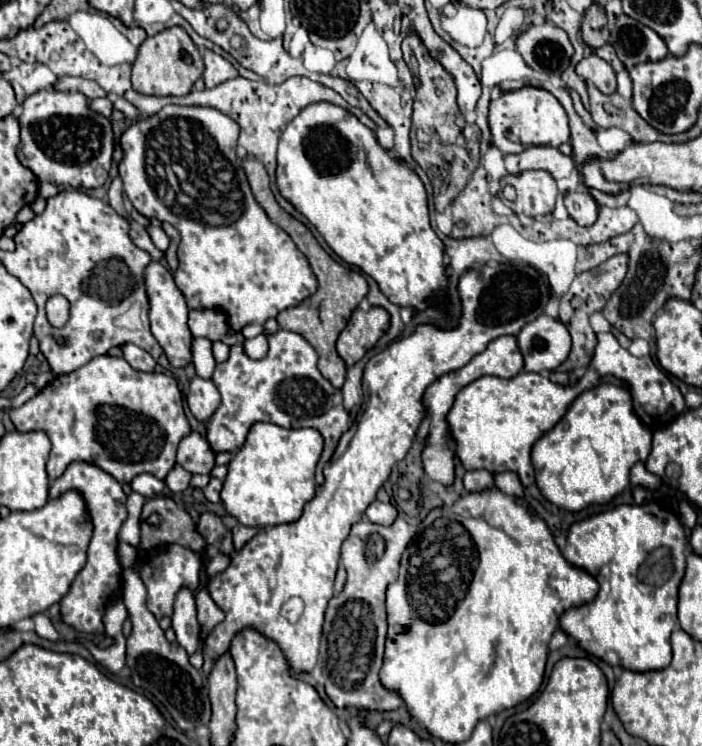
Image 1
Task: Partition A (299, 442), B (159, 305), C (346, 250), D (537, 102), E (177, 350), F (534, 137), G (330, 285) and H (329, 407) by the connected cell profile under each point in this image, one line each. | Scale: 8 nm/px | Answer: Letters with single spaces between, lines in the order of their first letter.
A
B E
C
D F
G
H

